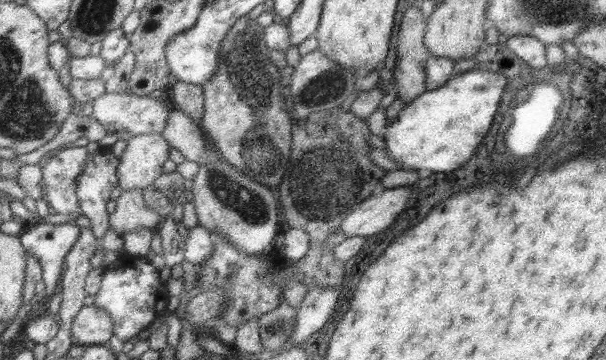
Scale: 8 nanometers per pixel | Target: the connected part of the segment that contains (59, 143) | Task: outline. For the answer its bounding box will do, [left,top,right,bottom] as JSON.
[16,112,98,166]

